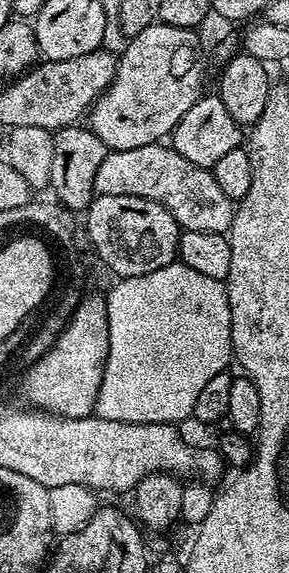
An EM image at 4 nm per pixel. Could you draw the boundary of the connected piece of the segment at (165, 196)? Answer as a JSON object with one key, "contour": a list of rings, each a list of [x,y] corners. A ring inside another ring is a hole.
{"contour":[[[163,142],[142,145],[138,149],[109,151],[102,165],[98,165],[94,185],[97,196],[140,197],[157,202],[173,215],[174,221],[185,231],[223,235],[232,228],[236,212],[234,200],[222,193],[211,170],[194,165],[194,161],[186,161],[182,153]]]}

